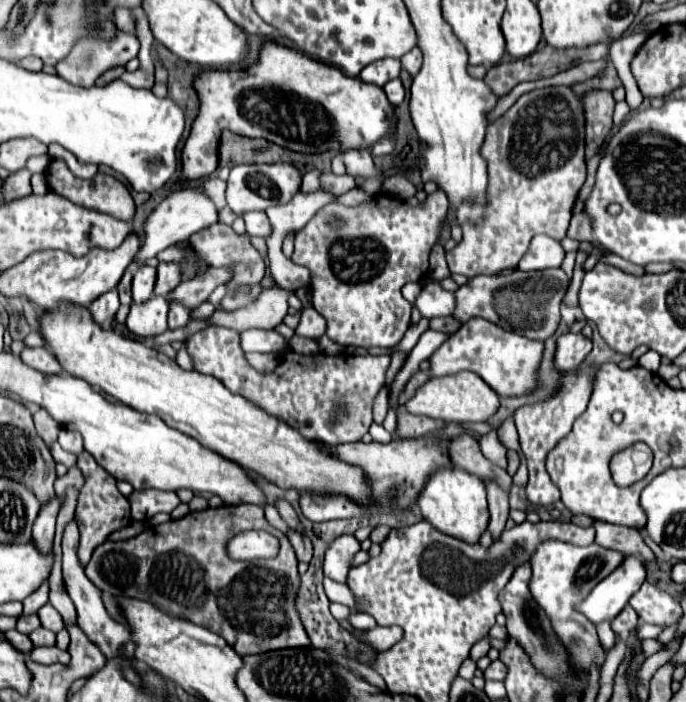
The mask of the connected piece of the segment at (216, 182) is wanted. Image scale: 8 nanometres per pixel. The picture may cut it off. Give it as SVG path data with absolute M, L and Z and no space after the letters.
M210 176L206 180L202 180L200 184L204 188L204 192L214 200L214 204L218 208L224 208L226 206L226 198L224 198L224 192L226 192L226 182L220 180L218 176Z

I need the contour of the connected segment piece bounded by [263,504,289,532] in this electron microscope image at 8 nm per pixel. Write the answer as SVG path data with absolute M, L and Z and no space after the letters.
M266 504L263 509L266 520L268 520L274 528L278 528L278 530L282 530L282 532L289 530L289 527L286 526L286 522L280 518L280 515L274 505Z

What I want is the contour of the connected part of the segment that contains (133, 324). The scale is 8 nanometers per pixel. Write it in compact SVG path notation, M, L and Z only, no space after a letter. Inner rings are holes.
M152 296L146 304L132 304L126 326L136 336L158 336L168 330L168 302L164 296Z

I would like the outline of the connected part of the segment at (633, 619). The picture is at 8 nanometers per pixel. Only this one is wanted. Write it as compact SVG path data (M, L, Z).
M626 606L626 608L612 620L612 630L614 630L618 636L622 636L622 638L626 638L630 632L634 632L636 626L638 626L638 616L636 616L634 608L630 608L630 606Z

